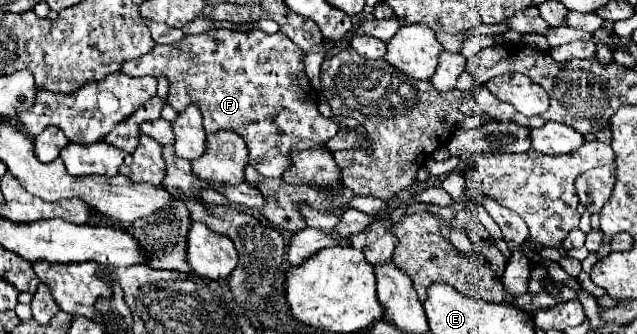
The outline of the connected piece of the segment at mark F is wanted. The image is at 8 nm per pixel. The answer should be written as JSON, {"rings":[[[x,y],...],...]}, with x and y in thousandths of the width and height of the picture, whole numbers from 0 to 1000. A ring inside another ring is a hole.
{"rings":[[[333,84],[317,102],[292,102],[283,126],[264,138],[242,138],[226,168],[201,180],[192,192],[188,216],[204,228],[257,228],[267,251],[264,305],[276,335],[286,335],[295,311],[308,311],[320,353],[320,389],[364,389],[380,407],[392,455],[392,497],[399,497],[411,527],[440,533],[440,521],[455,491],[452,461],[458,449],[477,449],[493,437],[509,437],[531,395],[531,371],[509,353],[499,335],[499,275],[490,263],[477,216],[477,156],[443,96],[418,102],[411,90],[367,96],[355,84]]]}

